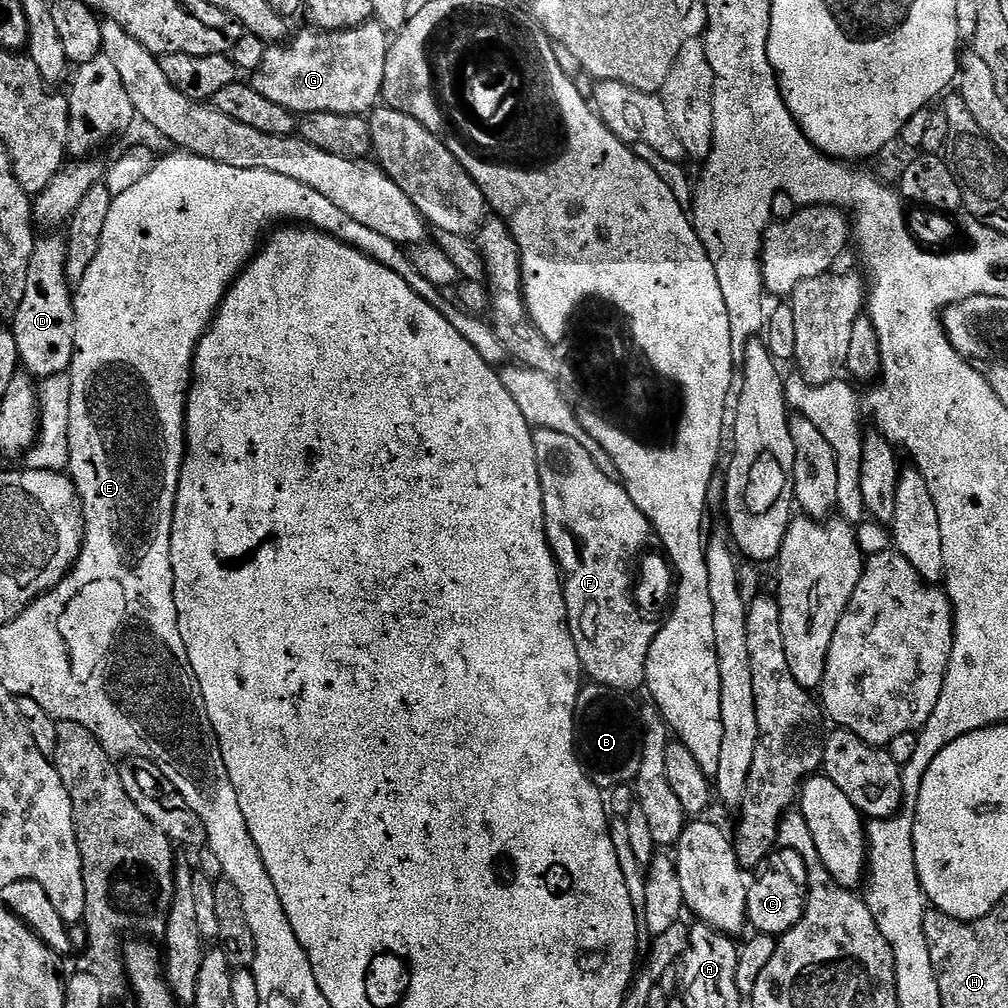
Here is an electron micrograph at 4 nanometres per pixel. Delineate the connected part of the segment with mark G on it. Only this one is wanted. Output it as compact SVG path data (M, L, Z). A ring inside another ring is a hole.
M377 22L360 24L356 28L348 28L345 32L311 31L300 32L297 36L295 33L283 46L273 47L270 58L264 59L262 64L251 73L252 88L258 90L262 98L270 98L270 102L278 102L278 106L286 106L286 110L297 114L329 112L364 116L371 113L377 107L384 90L390 33Z

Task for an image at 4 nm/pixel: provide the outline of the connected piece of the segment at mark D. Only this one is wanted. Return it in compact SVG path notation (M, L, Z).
M48 234L46 238L37 239L26 274L23 302L12 317L10 326L15 334L21 365L30 376L40 380L67 373L76 352L76 312L72 304L74 296L65 278L67 257L67 241L61 235Z

